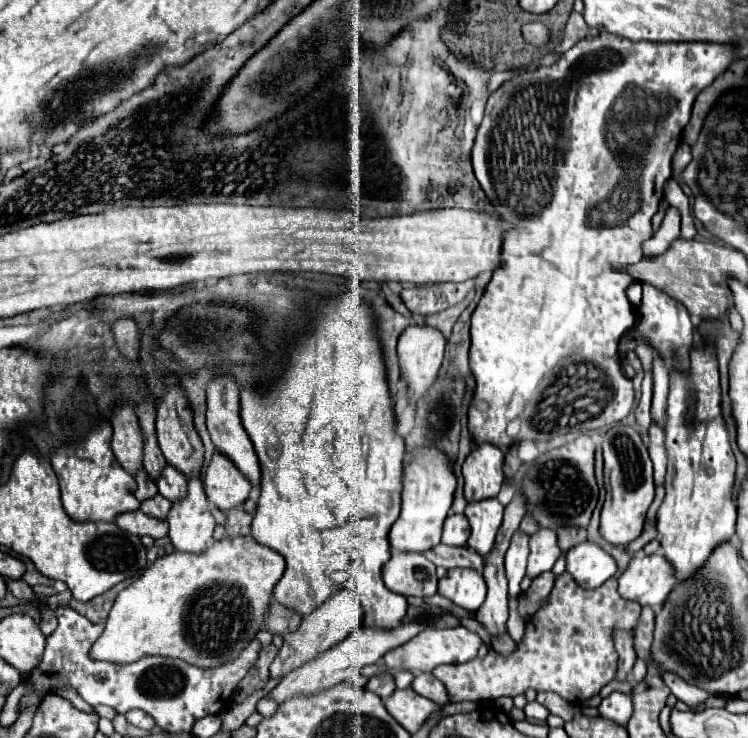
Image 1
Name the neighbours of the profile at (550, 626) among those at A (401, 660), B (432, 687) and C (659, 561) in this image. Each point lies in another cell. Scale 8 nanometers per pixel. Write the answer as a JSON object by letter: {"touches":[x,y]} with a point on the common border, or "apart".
{"A":{"touches":[453,663]},"B":{"touches":[442,685]},"C":{"touches":[626,598]}}

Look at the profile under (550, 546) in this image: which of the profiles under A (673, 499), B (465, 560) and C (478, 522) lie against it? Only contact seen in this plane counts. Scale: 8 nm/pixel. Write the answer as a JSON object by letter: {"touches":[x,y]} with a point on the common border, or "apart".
{"A":"apart","B":"apart","C":"apart"}

